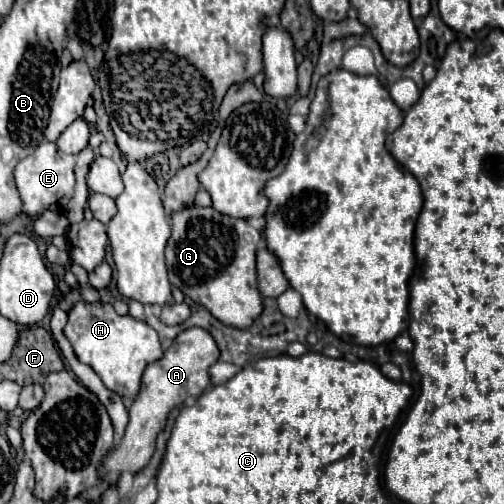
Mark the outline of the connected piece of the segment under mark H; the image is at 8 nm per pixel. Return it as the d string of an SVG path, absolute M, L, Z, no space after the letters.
M77 302L67 316L63 334L71 342L77 360L91 366L109 390L119 396L135 398L145 366L163 356L157 332L147 322L135 320L129 314L119 316L111 304L103 302Z

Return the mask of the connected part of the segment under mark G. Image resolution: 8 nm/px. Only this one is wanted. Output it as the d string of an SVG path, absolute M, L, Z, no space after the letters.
M189 206L187 210L173 214L171 218L171 240L165 250L169 280L177 288L181 288L185 296L211 310L215 318L227 322L227 326L251 326L255 314L259 314L259 306L263 306L261 294L257 290L257 274L255 274L255 246L259 240L261 240L261 232L249 226L247 220L223 216L215 208Z

